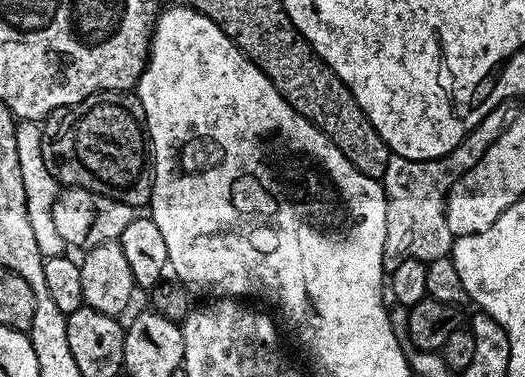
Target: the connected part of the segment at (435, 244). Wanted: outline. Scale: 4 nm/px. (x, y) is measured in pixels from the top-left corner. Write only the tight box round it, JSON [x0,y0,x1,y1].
[382,107,505,262]

